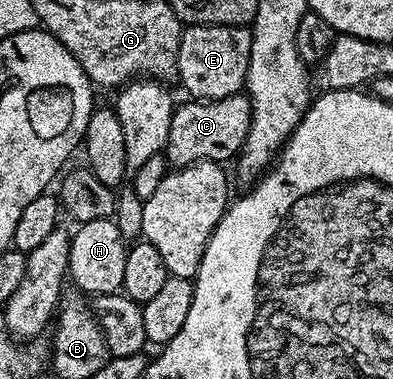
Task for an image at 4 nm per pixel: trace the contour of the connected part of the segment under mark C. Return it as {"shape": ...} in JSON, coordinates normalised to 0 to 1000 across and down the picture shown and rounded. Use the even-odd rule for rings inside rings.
{"shape":[[[621,245],[590,248],[567,264],[471,264],[443,288],[435,306],[435,348],[425,348],[425,380],[415,398],[427,435],[440,443],[483,438],[499,427],[580,430],[613,404],[613,383],[628,369],[639,338],[639,274]]]}

